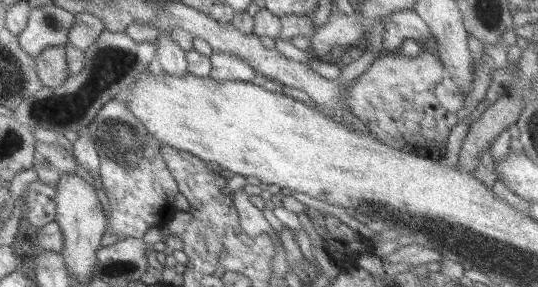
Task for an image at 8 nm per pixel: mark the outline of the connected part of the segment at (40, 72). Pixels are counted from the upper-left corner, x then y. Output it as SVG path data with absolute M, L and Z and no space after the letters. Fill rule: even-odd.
M64 44L46 47L35 59L36 73L43 86L55 88L69 76Z

